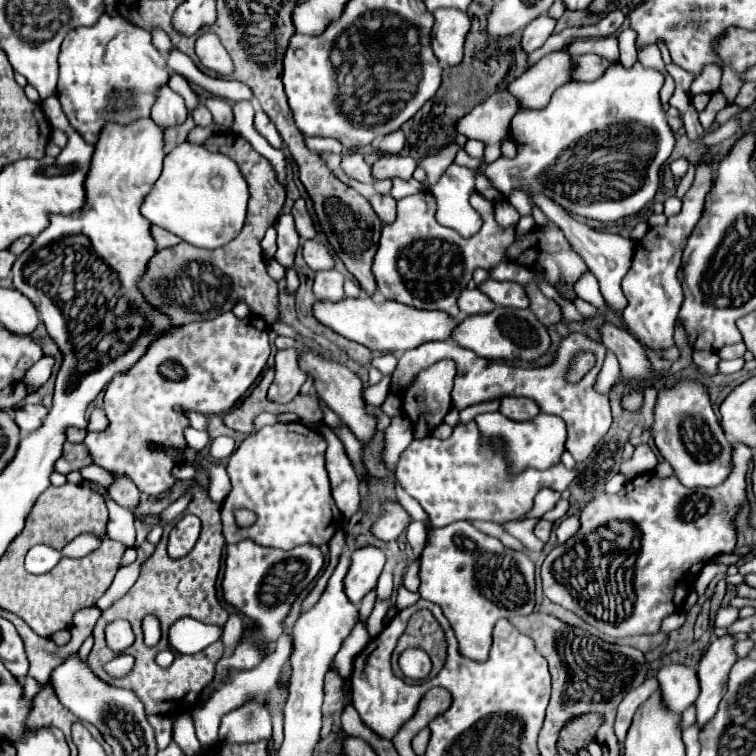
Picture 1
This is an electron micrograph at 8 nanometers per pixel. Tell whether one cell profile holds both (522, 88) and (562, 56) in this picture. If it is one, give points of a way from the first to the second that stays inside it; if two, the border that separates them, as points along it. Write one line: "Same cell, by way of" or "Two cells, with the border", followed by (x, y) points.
Same cell, by way of (544, 72)

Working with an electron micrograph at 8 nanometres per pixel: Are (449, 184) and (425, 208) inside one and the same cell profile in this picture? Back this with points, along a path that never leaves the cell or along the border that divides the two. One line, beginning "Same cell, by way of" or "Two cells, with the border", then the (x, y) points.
Two cells, with the border (429, 190), (433, 194), (433, 197), (436, 199), (436, 220), (441, 225), (454, 229), (457, 233)

